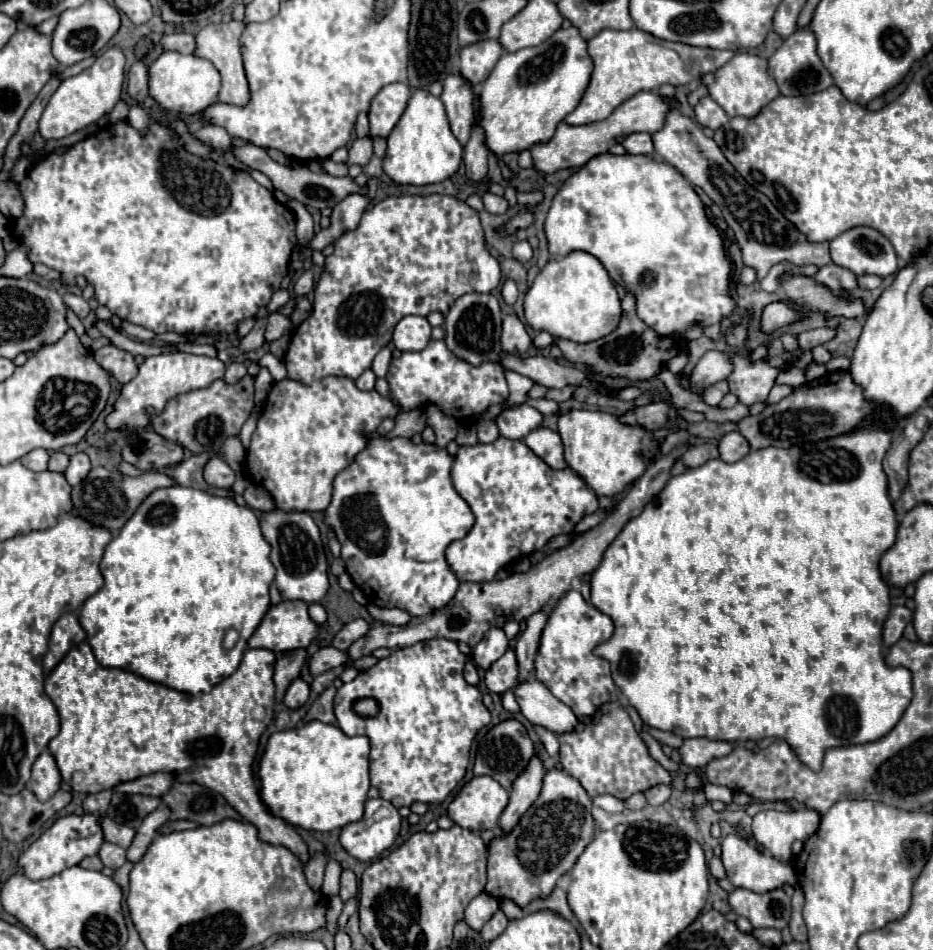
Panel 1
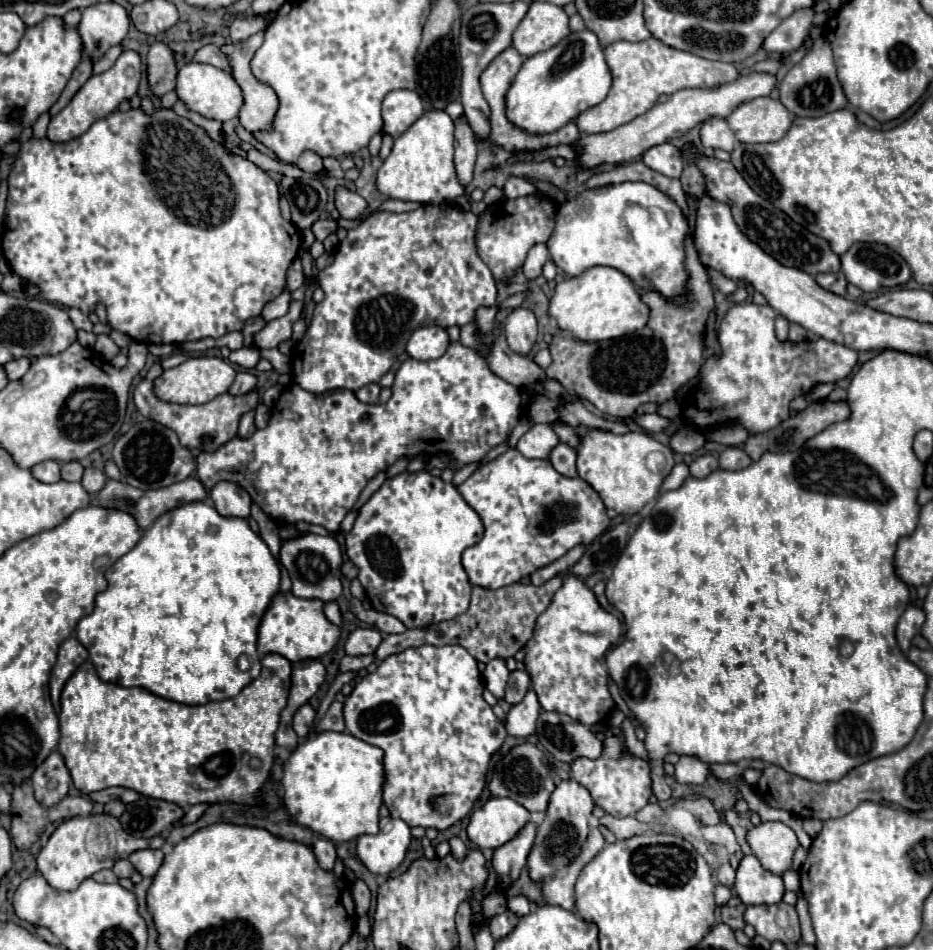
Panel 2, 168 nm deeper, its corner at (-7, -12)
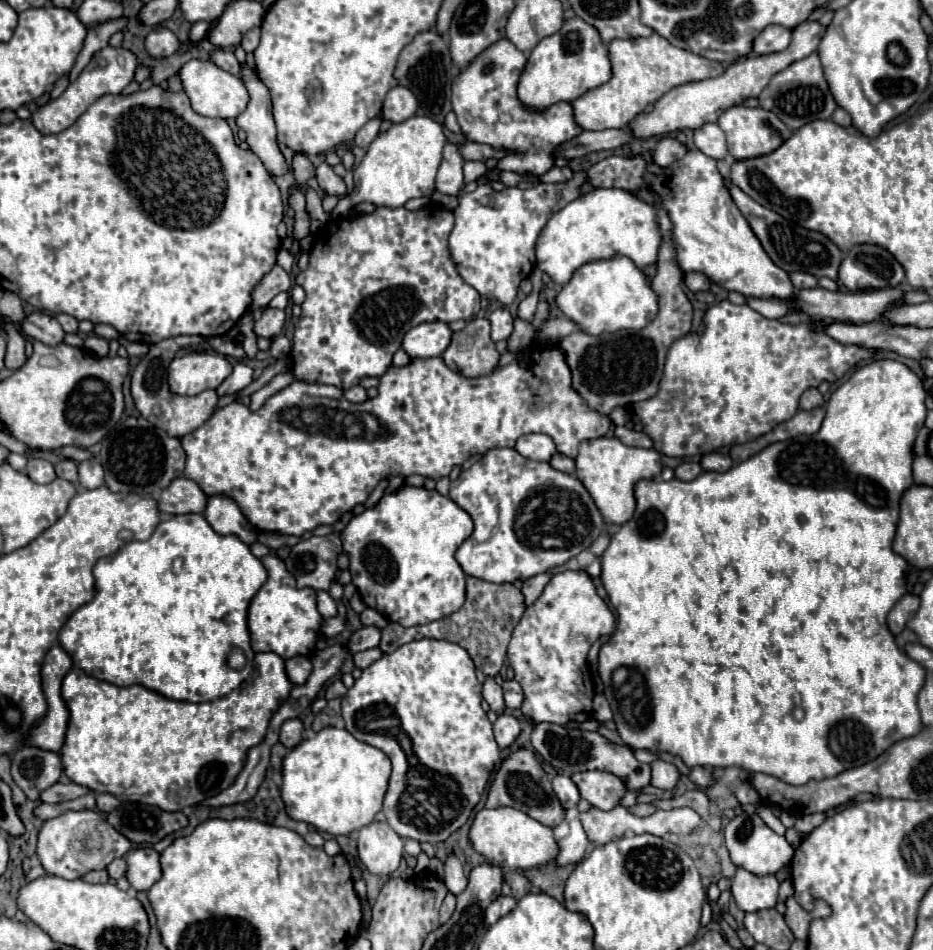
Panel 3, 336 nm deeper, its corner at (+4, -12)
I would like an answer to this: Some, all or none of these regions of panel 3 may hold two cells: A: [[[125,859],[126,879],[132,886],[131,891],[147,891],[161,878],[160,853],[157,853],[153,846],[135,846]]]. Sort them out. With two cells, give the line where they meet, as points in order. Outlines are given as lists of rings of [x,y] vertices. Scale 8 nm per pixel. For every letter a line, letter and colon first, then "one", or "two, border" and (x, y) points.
A: one

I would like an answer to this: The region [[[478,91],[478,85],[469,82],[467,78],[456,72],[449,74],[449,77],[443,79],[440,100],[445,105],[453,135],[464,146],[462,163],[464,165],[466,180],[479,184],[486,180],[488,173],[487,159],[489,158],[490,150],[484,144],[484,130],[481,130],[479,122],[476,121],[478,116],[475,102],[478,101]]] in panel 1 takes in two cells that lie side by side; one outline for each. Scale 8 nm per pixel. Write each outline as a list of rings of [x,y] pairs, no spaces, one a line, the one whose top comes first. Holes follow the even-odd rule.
[[[458,72],[443,79],[440,100],[445,105],[453,135],[464,147],[470,138],[473,123],[478,118],[475,108],[478,91],[478,85],[469,82]]]
[[[475,121],[462,156],[466,180],[478,184],[486,180],[489,151],[484,144],[484,130],[481,130],[479,122]]]

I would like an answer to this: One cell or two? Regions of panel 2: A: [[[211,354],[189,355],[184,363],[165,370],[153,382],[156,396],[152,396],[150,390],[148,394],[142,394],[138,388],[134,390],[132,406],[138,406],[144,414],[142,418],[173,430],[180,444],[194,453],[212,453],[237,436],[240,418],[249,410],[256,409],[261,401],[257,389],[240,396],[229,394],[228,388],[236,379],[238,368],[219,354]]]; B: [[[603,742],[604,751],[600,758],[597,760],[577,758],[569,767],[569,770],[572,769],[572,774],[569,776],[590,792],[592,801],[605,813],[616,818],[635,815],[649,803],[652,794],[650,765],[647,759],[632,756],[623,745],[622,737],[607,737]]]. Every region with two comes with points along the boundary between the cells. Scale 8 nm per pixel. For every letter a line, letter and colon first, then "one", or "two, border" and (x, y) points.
A: two, border (227, 393), (220, 393), (212, 399), (198, 404), (175, 403), (156, 396)
B: one

